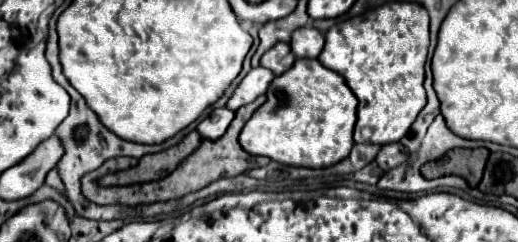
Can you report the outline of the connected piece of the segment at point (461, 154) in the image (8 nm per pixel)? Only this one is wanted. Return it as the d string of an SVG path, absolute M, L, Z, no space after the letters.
M455 148L455 150L449 150L443 158L435 160L435 162L427 162L421 168L421 174L425 178L439 178L445 174L457 174L457 176L463 176L469 182L469 186L477 186L481 182L479 156L481 156L481 172L483 172L483 166L489 156L487 148L481 148L481 150L479 148L477 150Z

